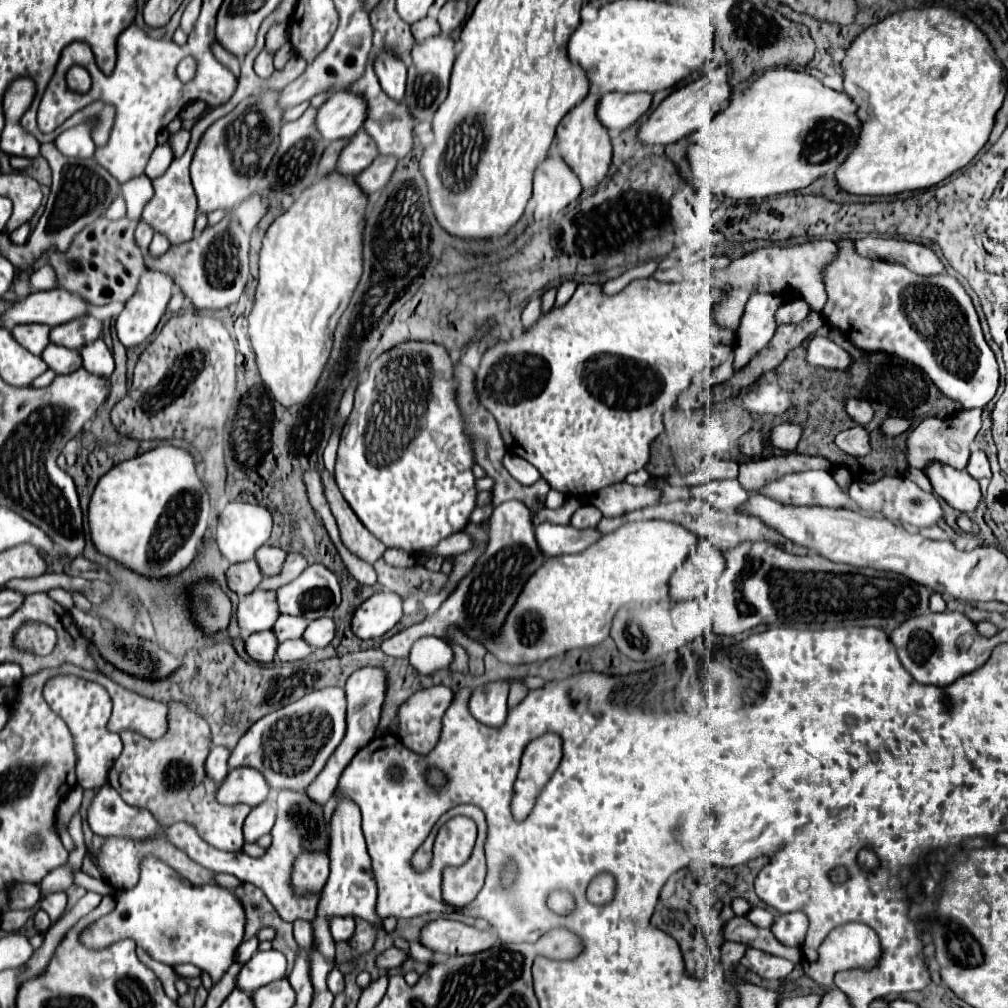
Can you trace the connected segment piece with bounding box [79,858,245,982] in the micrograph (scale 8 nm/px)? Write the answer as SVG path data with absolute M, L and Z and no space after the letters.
M145 858L141 864L141 878L135 888L117 896L117 906L111 914L101 916L89 924L79 940L83 946L99 950L123 938L135 940L153 960L175 966L193 964L207 970L213 982L233 964L233 952L245 936L245 910L241 900L229 888L219 884L191 886L163 862Z

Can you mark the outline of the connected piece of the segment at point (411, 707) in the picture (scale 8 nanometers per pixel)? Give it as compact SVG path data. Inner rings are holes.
M437 686L415 692L407 704L397 708L397 736L417 754L435 748L441 734L441 718L453 700L451 688Z

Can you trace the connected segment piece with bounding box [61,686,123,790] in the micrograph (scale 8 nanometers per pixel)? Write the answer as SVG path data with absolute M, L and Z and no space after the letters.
M87 688L85 692L85 712L61 712L61 718L67 722L69 730L75 738L75 750L77 750L77 784L81 788L99 790L107 782L109 768L119 758L123 744L119 734L113 734L107 730L107 720L111 716L111 698L105 688Z

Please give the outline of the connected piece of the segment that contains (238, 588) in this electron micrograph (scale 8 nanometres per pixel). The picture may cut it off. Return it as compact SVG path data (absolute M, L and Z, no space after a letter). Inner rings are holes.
M247 560L247 562L241 562L241 564L231 564L225 572L225 578L227 578L227 586L237 596L245 596L259 586L261 570L259 570L255 560Z

